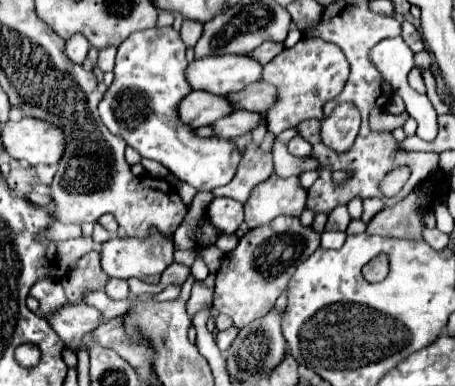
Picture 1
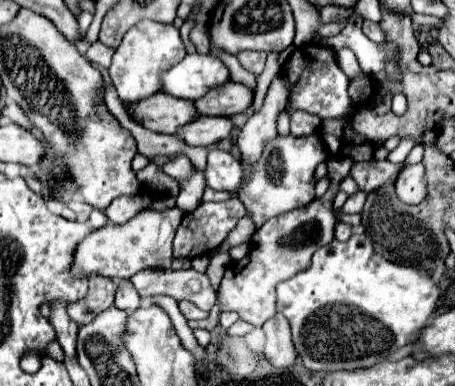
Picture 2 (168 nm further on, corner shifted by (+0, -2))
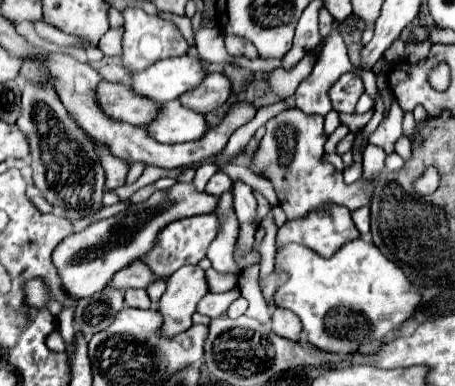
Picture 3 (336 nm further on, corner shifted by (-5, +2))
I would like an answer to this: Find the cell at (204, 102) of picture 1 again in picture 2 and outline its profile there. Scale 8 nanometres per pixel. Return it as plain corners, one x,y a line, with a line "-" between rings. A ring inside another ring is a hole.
158,92
130,108
130,116
144,128
160,134
174,134
186,122
196,120
194,102
172,98
170,94

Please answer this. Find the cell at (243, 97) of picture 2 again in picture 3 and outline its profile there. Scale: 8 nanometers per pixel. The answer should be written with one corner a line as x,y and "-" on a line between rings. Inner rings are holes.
205,74
197,90
181,94
181,104
199,114
207,114
219,108
231,94
231,82
223,74

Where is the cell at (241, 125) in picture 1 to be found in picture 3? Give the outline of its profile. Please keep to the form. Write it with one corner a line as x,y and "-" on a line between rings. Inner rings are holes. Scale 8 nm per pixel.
179,100
165,102
161,106
159,116
149,122
147,132
153,140
161,144
179,144
201,138
205,130
209,130
205,118
193,110
185,110

